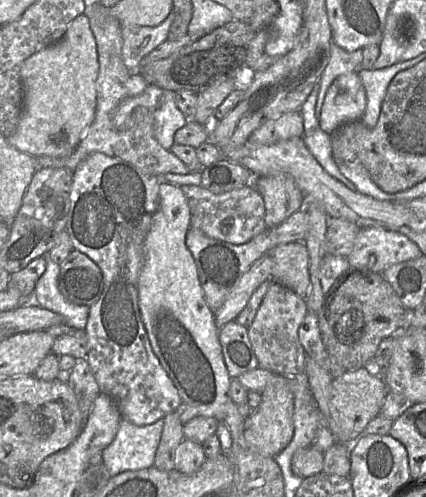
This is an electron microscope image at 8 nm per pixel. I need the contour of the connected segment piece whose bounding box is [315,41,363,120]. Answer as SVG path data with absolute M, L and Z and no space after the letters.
M331 41L331 58L326 66L320 83L318 99L315 106L315 115L317 120L320 117L321 109L325 100L327 91L332 82L339 76L359 70L363 60L362 50L348 52Z

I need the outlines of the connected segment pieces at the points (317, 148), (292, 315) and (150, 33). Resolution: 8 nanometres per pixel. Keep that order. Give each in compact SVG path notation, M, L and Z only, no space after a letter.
M318 126L313 131L306 133L303 139L308 151L328 174L336 176L349 186L355 186L339 171L332 157L331 135Z
M274 281L270 282L255 318L247 328L260 368L285 377L305 372L306 354L299 341L298 330L307 312L305 299Z
M175 13L156 27L128 25L121 27L123 62L131 74L138 74L140 62L168 37Z

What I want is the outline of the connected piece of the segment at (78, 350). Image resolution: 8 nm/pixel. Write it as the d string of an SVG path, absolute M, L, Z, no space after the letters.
M61 323L47 328L46 331L53 338L51 353L58 356L67 354L75 358L86 358L88 353L86 330Z

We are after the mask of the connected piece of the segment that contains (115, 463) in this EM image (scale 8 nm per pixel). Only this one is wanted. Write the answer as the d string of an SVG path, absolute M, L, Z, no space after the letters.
M122 418L113 441L102 451L111 477L127 470L152 467L163 425L163 419L139 426Z

